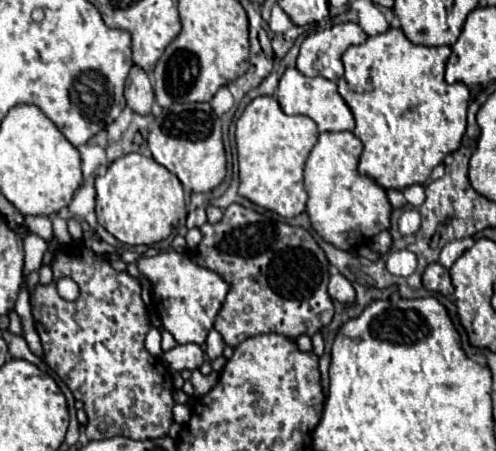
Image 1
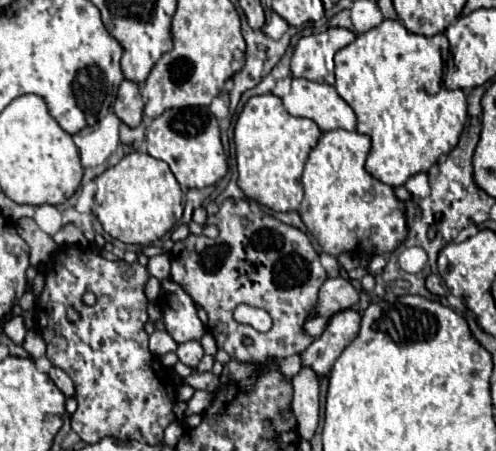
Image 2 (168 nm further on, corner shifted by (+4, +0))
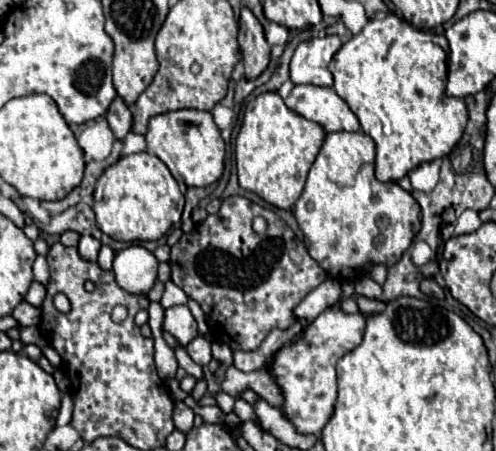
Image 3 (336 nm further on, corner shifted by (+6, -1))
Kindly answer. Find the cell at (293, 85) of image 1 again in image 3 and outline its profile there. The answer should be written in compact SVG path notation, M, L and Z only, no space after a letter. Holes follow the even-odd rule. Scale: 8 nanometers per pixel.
M294 85L284 101L294 113L318 123L326 133L332 131L360 131L360 123L352 109L336 95L332 87Z

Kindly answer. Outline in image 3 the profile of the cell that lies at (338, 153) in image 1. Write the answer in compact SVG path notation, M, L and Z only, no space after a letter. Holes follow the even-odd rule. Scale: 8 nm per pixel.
M328 133L318 157L314 159L304 191L294 205L294 217L308 239L308 253L336 279L356 279L368 263L396 265L420 231L420 207L398 183L380 183L374 177L374 141L362 133Z

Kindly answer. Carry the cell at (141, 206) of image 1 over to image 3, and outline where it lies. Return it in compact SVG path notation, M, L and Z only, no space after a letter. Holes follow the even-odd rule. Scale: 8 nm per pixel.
M134 153L134 155L126 155L120 161L116 161L114 165L110 165L102 177L96 183L94 189L94 213L96 213L96 223L98 227L110 235L116 241L158 241L160 237L164 237L170 227L180 222L184 209L185 199L181 193L179 186L174 177L170 175L168 167L150 153Z

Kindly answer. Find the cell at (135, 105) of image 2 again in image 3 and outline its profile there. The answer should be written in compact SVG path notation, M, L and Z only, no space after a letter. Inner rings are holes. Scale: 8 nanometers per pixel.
M116 97L108 109L108 125L110 129L114 131L114 137L116 139L124 139L130 131L132 131L132 121L134 121L134 115L132 115L132 109L124 103L124 99Z

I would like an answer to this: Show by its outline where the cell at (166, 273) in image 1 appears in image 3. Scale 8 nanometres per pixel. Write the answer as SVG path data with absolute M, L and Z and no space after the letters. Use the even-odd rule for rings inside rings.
M184 305L170 307L164 311L164 331L172 333L180 341L182 347L186 347L198 335L196 321L194 321L190 309Z

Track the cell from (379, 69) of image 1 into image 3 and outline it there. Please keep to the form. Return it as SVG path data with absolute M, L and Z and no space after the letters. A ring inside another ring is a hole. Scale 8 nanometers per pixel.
M386 15L384 19L370 19L368 25L358 35L354 35L348 43L344 43L340 47L340 51L332 57L332 61L330 61L330 73L334 75L334 91L348 103L348 107L358 117L362 131L368 137L372 137L374 143L376 143L376 179L378 181L400 181L402 177L406 177L418 165L446 157L454 149L454 145L460 141L462 131L464 131L466 121L468 121L468 111L466 111L464 99L460 99L460 97L448 97L446 91L444 91L444 85L446 85L446 51L440 47L436 35L424 33L420 29L414 29L412 25L404 23L396 15Z

